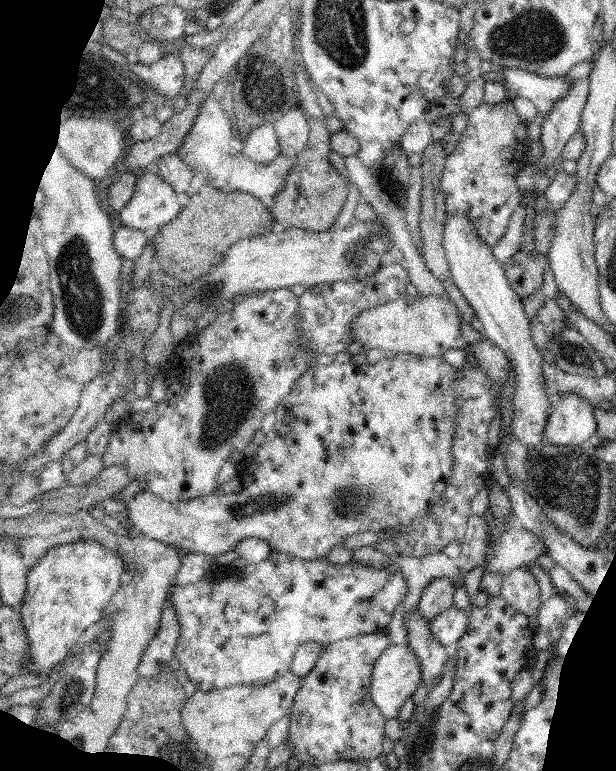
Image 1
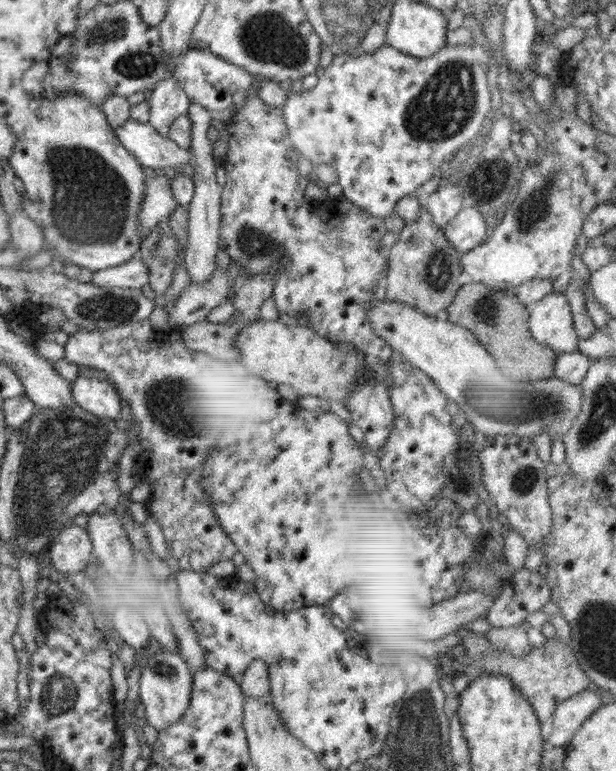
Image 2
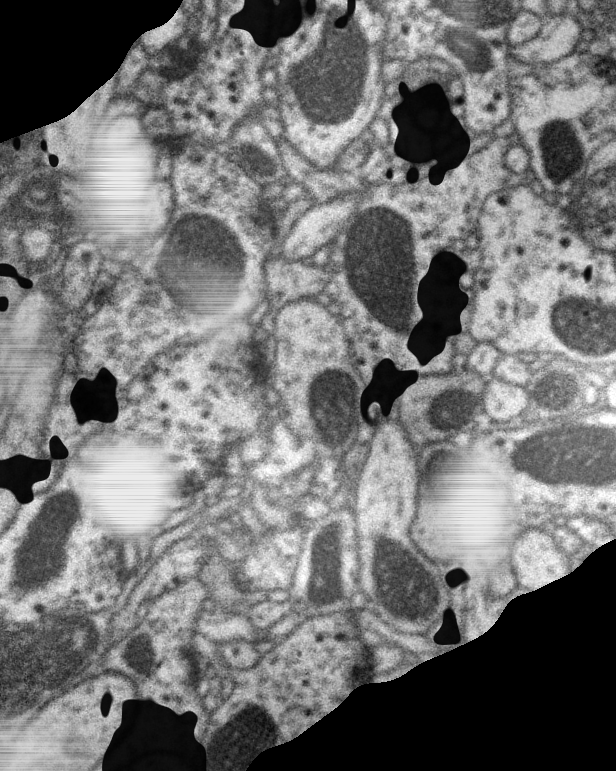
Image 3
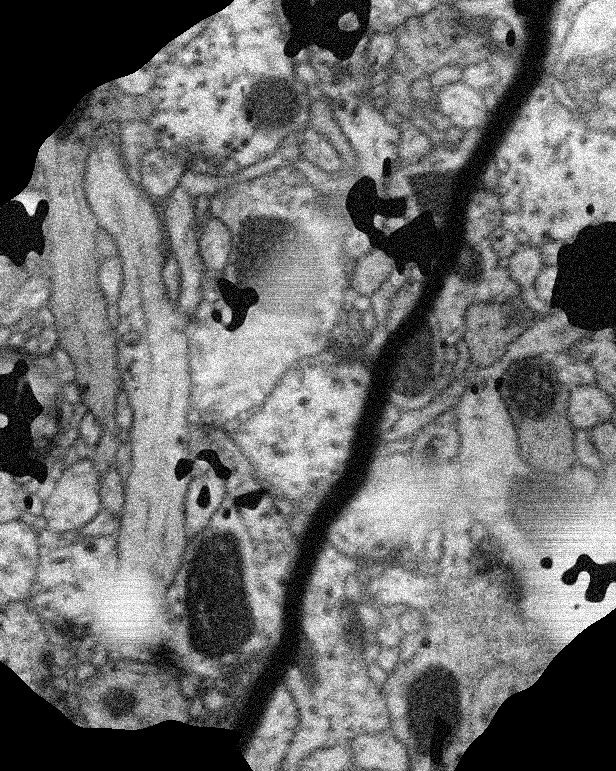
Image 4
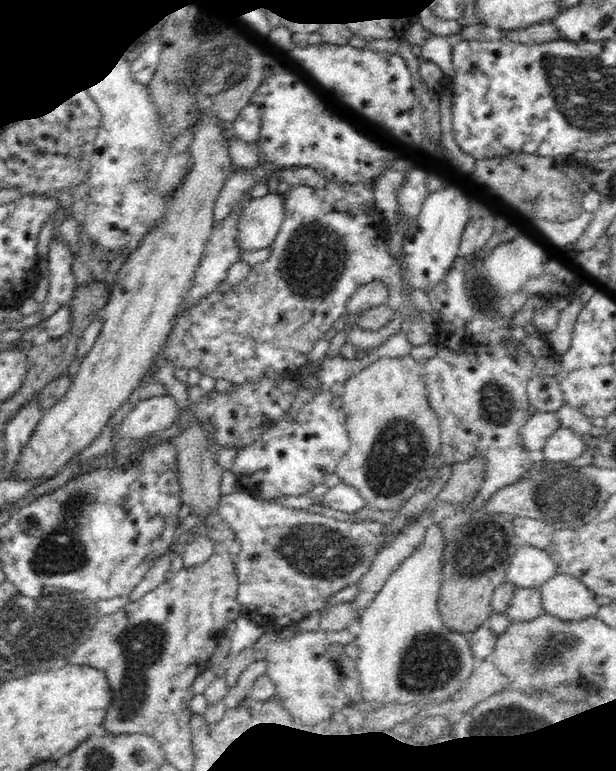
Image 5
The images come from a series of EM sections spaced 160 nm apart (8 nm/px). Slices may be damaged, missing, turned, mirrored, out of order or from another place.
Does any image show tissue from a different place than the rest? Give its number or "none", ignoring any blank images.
none

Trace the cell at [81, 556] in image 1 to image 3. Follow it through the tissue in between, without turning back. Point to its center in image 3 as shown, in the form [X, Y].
[73, 734]

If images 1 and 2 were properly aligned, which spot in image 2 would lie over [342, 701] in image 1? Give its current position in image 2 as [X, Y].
[197, 724]

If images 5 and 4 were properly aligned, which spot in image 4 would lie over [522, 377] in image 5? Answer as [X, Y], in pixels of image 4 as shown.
[480, 237]

